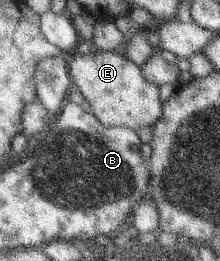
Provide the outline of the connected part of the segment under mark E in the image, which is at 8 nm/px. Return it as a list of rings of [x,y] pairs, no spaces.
[[[100,51],[88,54],[74,53],[69,66],[72,85],[80,90],[89,102],[92,114],[105,127],[128,127],[138,132],[141,128],[153,127],[163,115],[163,102],[158,94],[158,85],[149,83],[141,68],[134,64],[125,54],[116,51]]]

